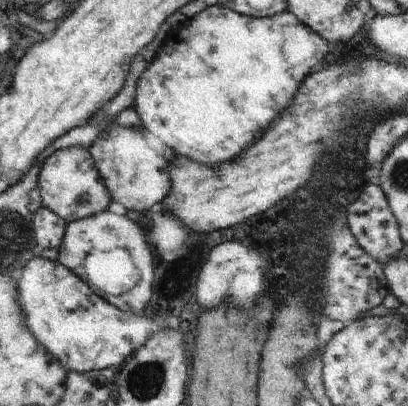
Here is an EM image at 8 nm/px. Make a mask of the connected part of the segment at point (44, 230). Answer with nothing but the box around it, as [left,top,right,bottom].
[32,207,67,248]

